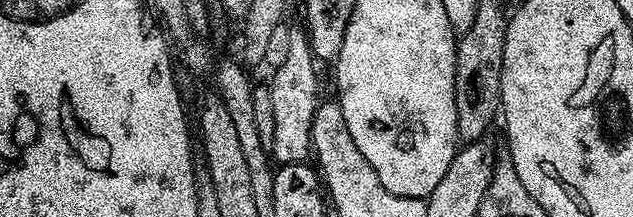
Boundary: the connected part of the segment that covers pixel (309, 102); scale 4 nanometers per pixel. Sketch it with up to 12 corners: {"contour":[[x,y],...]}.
{"contour":[[291,29],[287,60],[268,83],[271,154],[304,162],[319,105],[306,31]]}

